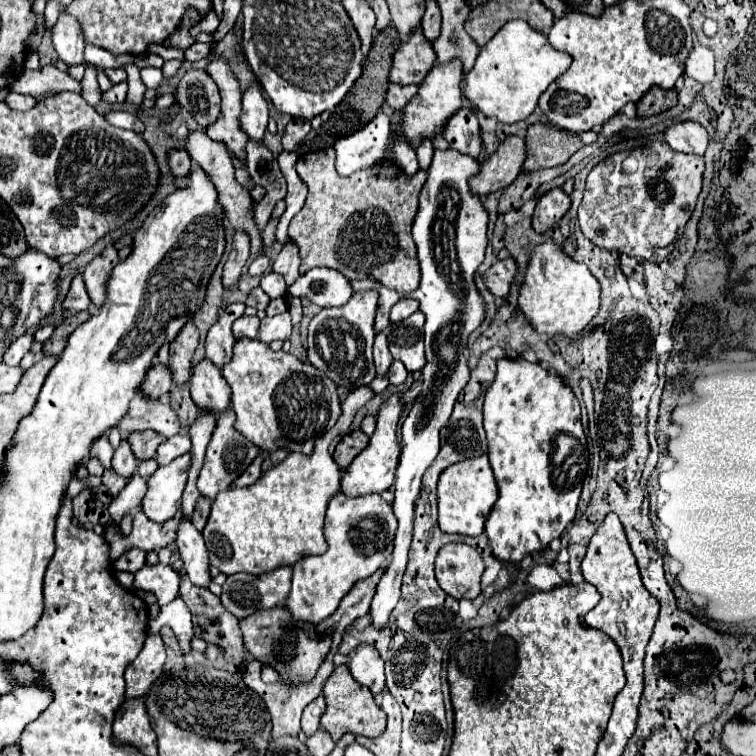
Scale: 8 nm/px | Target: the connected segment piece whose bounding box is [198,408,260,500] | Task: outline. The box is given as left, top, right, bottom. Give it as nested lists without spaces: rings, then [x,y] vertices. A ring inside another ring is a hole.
[[[224,410],[222,414],[218,414],[218,424],[214,428],[214,434],[212,434],[212,440],[208,444],[208,450],[206,450],[206,460],[204,460],[204,468],[200,472],[200,478],[198,478],[198,490],[202,496],[208,496],[210,500],[216,498],[218,492],[226,490],[248,466],[250,462],[260,454],[260,448],[252,446],[236,428],[234,428],[234,420],[236,420],[236,414],[234,410]]]

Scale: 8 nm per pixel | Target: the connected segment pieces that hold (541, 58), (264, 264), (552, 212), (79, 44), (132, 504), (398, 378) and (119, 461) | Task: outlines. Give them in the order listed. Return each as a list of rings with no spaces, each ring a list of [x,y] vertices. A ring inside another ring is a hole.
[[[510,20],[486,46],[482,46],[474,68],[464,76],[462,92],[464,98],[484,116],[494,116],[502,124],[514,124],[534,112],[538,96],[550,86],[550,82],[568,70],[570,62],[572,56],[568,52],[554,50],[546,36],[532,30],[528,22]]]
[[[262,254],[248,266],[248,272],[250,272],[250,276],[262,276],[268,270],[268,266],[270,266],[270,260],[266,254]]]
[[[552,188],[550,192],[542,194],[538,198],[534,216],[532,216],[532,226],[536,232],[546,232],[548,228],[556,226],[560,218],[568,212],[570,208],[570,196],[562,188]]]
[[[66,8],[60,10],[60,18],[52,28],[52,42],[58,56],[68,64],[82,64],[84,62],[84,34],[76,18],[72,18]]]
[[[134,474],[128,480],[126,488],[114,498],[114,502],[110,502],[110,508],[108,508],[110,518],[114,522],[120,522],[124,514],[130,514],[136,506],[140,506],[142,498],[144,498],[144,492],[146,492],[146,486],[148,486],[146,480],[142,476],[138,476],[138,474]]]
[[[394,360],[394,364],[390,366],[390,372],[388,372],[390,384],[402,384],[406,380],[406,376],[408,376],[408,372],[406,372],[404,364],[398,362],[398,360]]]
[[[122,440],[122,442],[120,442],[120,448],[114,452],[112,470],[114,470],[118,476],[122,476],[122,478],[128,480],[128,478],[136,472],[136,466],[138,466],[138,462],[136,462],[136,458],[134,458],[128,442]]]

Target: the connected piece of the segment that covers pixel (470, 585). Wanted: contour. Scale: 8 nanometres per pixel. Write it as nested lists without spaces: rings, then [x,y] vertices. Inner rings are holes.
[[[446,544],[436,556],[436,580],[452,598],[474,600],[480,594],[480,576],[484,562],[480,554],[466,544]]]

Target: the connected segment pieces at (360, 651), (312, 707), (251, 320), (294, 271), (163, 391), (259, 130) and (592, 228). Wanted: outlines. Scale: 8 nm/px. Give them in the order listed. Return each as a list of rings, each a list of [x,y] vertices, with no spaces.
[[[360,644],[358,648],[354,648],[348,666],[352,676],[360,684],[366,684],[372,690],[372,694],[378,694],[384,688],[384,662],[372,644]]]
[[[322,694],[304,708],[304,712],[302,712],[302,730],[308,736],[312,736],[318,730],[320,716],[324,714],[324,710],[326,710],[326,704],[324,704],[324,696]]]
[[[240,316],[240,318],[234,322],[232,330],[234,330],[234,336],[236,336],[236,338],[242,338],[242,336],[246,336],[246,338],[256,338],[256,336],[258,336],[258,326],[260,326],[258,316]]]
[[[288,242],[288,244],[284,244],[284,248],[278,252],[276,260],[272,262],[272,272],[282,274],[284,280],[286,280],[286,284],[290,286],[300,276],[298,274],[298,266],[300,266],[298,246],[294,242]]]
[[[154,364],[150,370],[148,370],[148,376],[142,384],[142,392],[148,394],[150,398],[160,398],[160,396],[166,396],[168,390],[172,386],[172,374],[168,370],[168,366],[164,364]]]
[[[258,80],[250,84],[250,88],[244,92],[242,100],[242,130],[248,134],[248,138],[262,142],[266,124],[268,124],[268,102],[262,96],[262,86]]]
[[[664,140],[616,152],[598,162],[586,178],[584,198],[578,208],[580,228],[600,248],[660,262],[664,258],[656,254],[682,234],[692,216],[702,190],[702,172],[702,156],[672,150]]]

